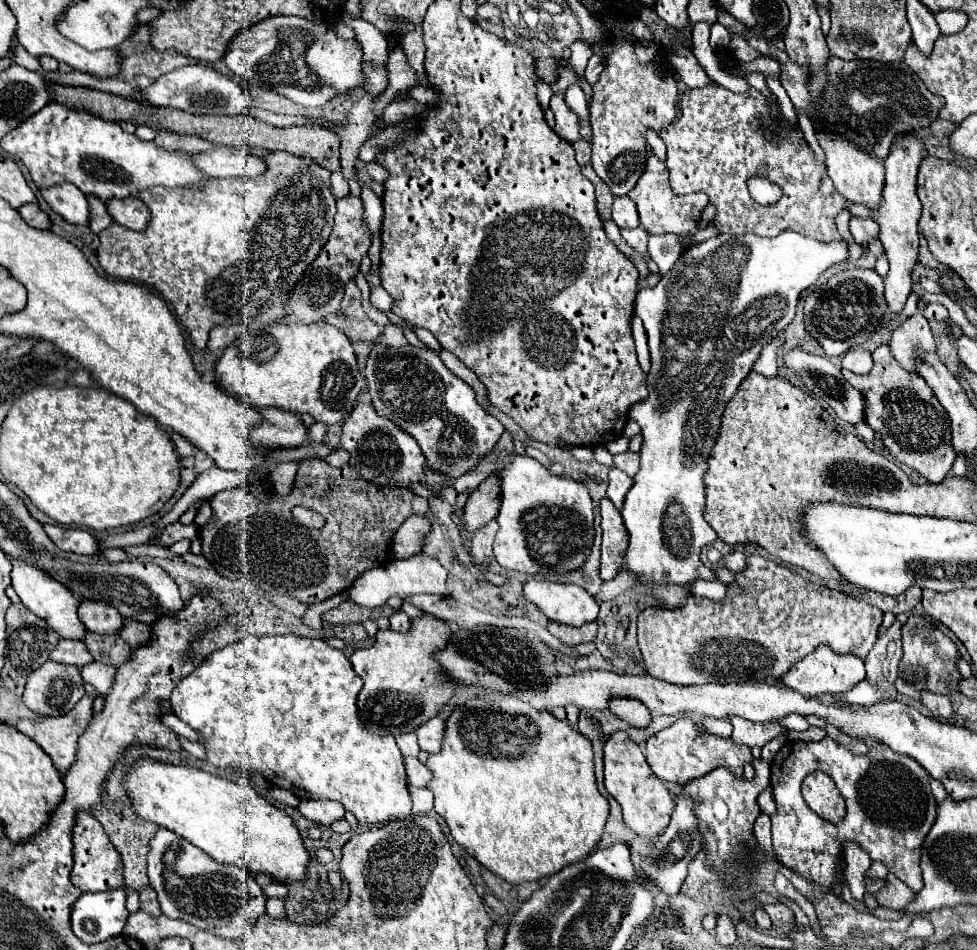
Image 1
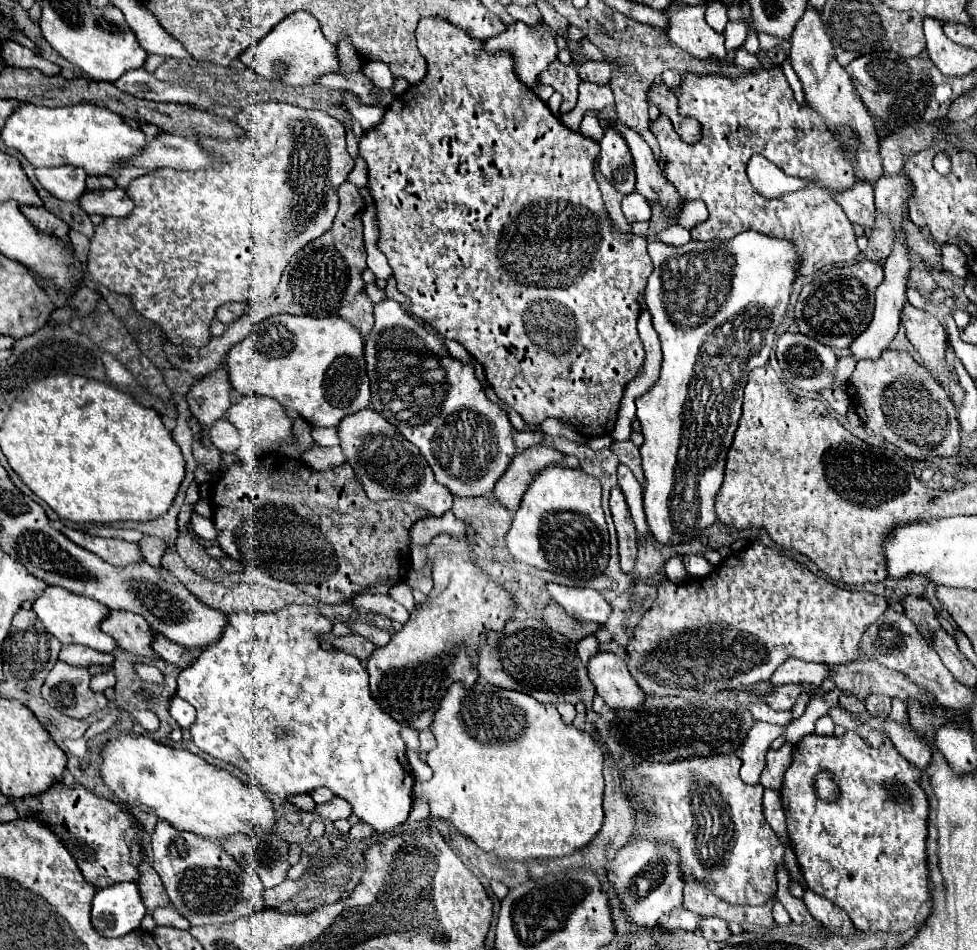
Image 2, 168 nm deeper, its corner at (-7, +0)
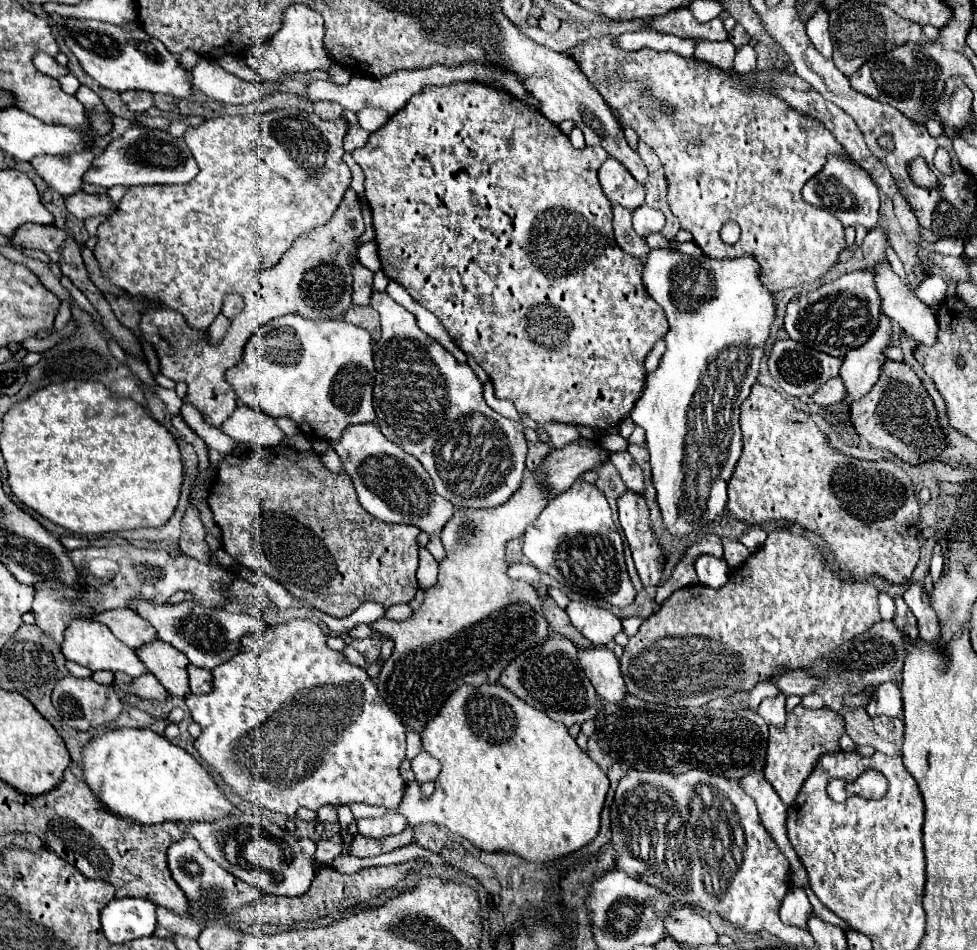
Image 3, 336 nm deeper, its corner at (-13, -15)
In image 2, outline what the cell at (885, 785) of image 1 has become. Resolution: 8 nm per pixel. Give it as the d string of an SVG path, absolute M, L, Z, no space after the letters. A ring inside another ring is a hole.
M846 731L842 737L812 733L794 747L794 761L784 775L780 797L790 845L810 891L830 899L840 909L846 909L856 929L864 933L906 933L916 925L916 913L930 897L926 865L928 797L920 787L920 769L916 765L908 763L890 741L880 747L870 747L854 731ZM820 771L832 773L840 791L836 801L822 801L816 795L814 777Z

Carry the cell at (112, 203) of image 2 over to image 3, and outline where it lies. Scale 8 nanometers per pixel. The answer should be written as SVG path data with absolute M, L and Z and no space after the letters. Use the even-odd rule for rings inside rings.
M84 192L72 194L66 198L66 208L80 220L88 220L94 216L112 216L116 212L116 204L108 198L108 194L90 196Z

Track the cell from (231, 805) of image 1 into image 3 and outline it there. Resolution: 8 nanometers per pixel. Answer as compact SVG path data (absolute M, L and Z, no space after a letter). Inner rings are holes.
M120 728L90 740L84 748L84 778L112 812L140 824L216 822L238 810L196 758L152 730Z

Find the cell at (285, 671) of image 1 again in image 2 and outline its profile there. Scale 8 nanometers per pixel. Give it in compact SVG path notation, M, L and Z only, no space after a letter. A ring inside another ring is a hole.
M288 605L282 607L282 611L286 615L280 615L280 611L274 613L234 613L230 615L228 627L224 637L212 645L206 647L200 657L180 673L178 677L178 695L182 699L186 699L188 703L192 703L198 711L198 719L196 723L190 727L190 735L192 741L206 753L210 753L216 759L222 759L226 763L232 763L234 767L238 767L240 771L244 771L246 775L250 775L262 789L266 789L268 793L278 795L280 799L286 799L290 795L300 795L300 793L312 793L318 787L328 787L332 789L338 797L346 799L352 807L352 813L362 819L364 823L372 825L376 831L386 833L392 831L394 827L402 825L412 809L412 785L414 785L414 773L412 767L406 759L406 745L400 737L400 723L396 719L392 719L388 713L384 713L380 709L380 705L372 699L370 689L368 689L368 673L364 669L364 665L360 663L360 659L356 659L354 655L342 651L342 649L322 649L320 641L318 641L318 627L314 627L316 623L326 623L328 619L312 619L312 627L310 627L310 619L308 617L292 617L288 613L294 611L316 611L316 607L310 605Z

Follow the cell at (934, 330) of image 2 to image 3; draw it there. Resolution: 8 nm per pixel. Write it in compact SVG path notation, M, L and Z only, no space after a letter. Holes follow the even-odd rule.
M888 262L878 264L874 272L884 314L894 320L916 344L936 344L938 324L936 316L930 314L930 308L904 286L904 282L892 272Z

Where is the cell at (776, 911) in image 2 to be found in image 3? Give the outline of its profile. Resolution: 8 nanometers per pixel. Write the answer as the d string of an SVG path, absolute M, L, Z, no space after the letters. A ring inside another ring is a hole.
M792 888L780 906L780 920L784 924L806 928L806 920L810 914L812 914L812 906L810 906L804 890Z

